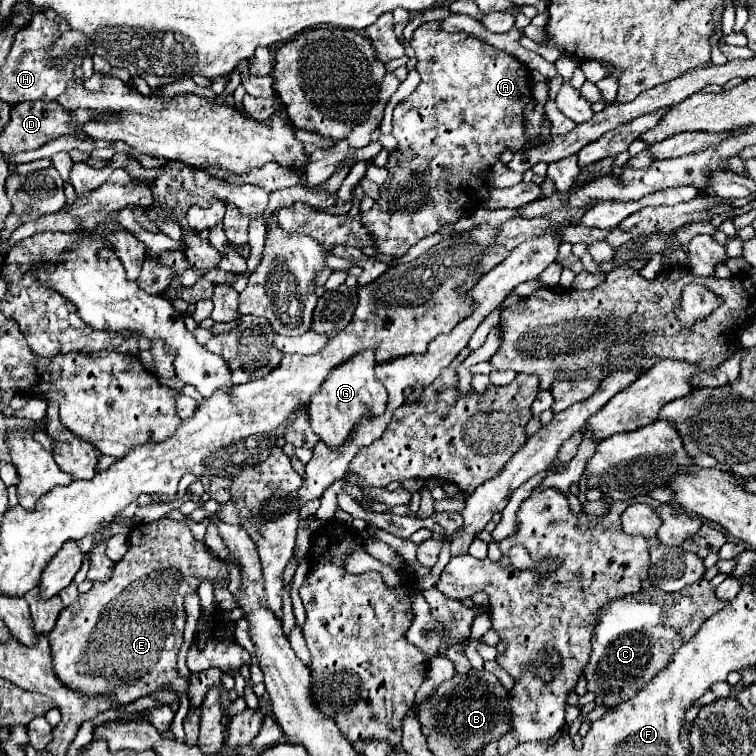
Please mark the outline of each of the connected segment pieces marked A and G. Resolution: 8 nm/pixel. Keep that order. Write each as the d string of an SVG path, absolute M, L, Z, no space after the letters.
M439 20L421 24L413 32L409 46L417 56L421 84L393 110L393 136L397 140L397 148L389 154L389 162L385 166L391 176L387 184L381 186L379 200L373 208L363 212L363 222L377 240L375 248L393 258L401 258L421 238L441 232L445 224L455 224L467 216L479 204L477 190L485 186L481 182L481 174L499 162L507 148L517 152L545 144L547 140L543 134L529 136L525 130L523 110L531 102L531 74L517 58L467 32L445 32Z
M359 352L357 356L351 356L345 364L339 364L333 374L325 378L325 384L321 384L321 392L317 392L317 396L311 396L311 426L317 436L329 444L329 448L337 448L339 444L343 444L343 440L351 434L351 430L361 422L365 414L385 412L387 390L375 378L375 366L377 362L373 352Z

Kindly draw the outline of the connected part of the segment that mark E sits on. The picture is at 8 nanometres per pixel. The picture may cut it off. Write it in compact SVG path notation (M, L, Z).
M159 518L149 524L135 524L129 532L129 552L115 564L109 582L93 582L89 592L79 594L71 606L61 610L55 628L49 632L53 668L61 684L83 696L109 696L117 706L119 702L125 706L147 696L163 684L171 684L177 694L187 692L189 680L177 674L177 652L183 642L185 626L183 600L189 592L197 590L203 578L211 578L213 584L219 584L229 578L229 572L223 562L207 554L205 546L193 538L187 522Z

